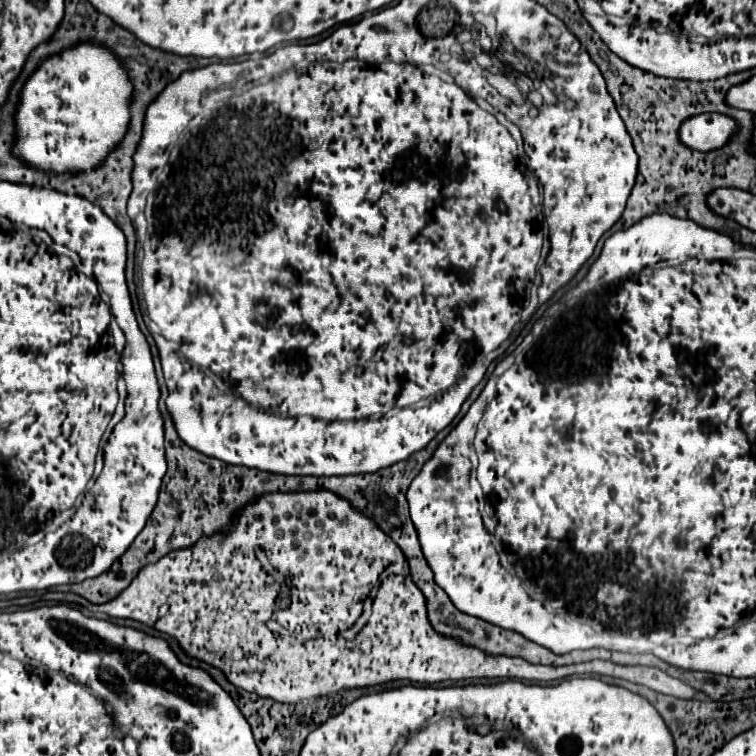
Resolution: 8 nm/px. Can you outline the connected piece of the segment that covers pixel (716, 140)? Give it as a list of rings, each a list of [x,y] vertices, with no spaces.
[[[699,114],[681,124],[681,142],[693,150],[717,150],[723,148],[735,134],[737,122],[723,114]]]

